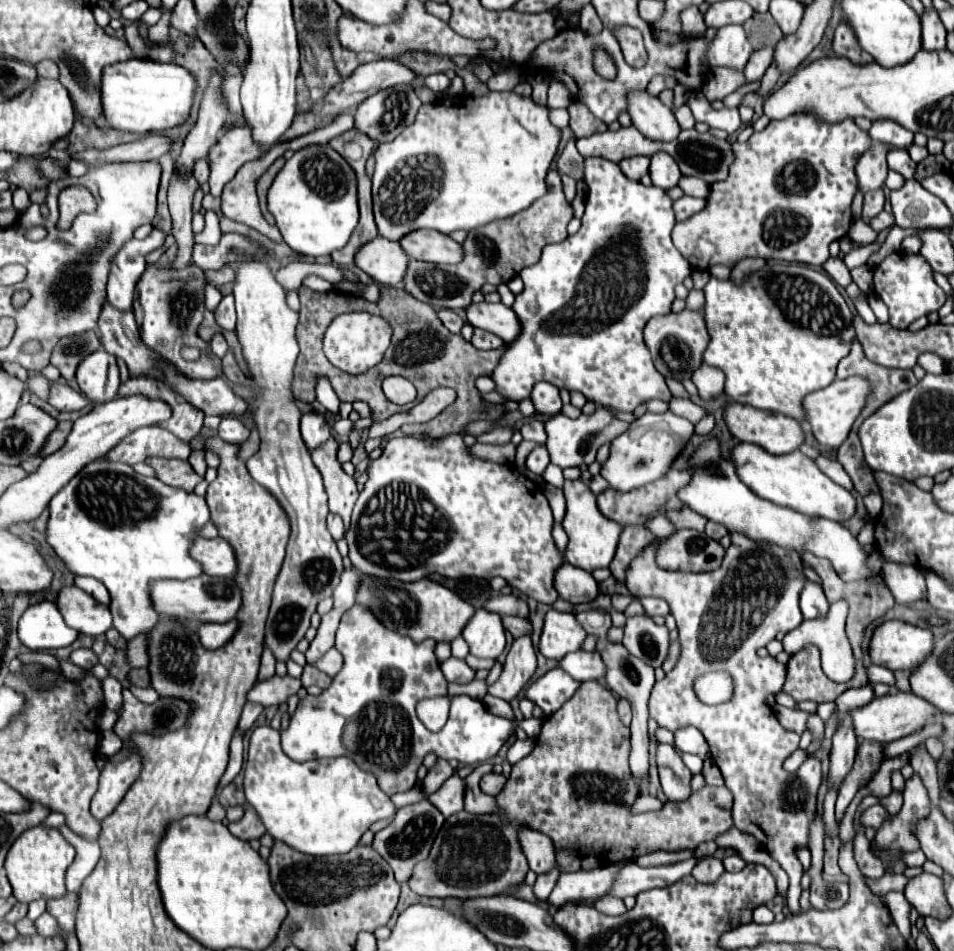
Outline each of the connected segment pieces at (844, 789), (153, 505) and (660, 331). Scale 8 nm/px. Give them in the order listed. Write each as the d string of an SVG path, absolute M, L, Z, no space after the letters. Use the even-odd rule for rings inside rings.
M863 741L859 745L853 771L845 777L845 781L841 785L841 791L839 791L839 797L837 797L837 807L835 807L837 823L843 821L845 811L847 811L847 805L853 801L853 797L859 791L859 787L865 785L865 783L869 783L871 775L879 769L881 749L883 749L881 743L871 743L871 741Z
M93 461L89 463L83 471L79 471L71 483L67 483L53 499L51 499L51 505L49 505L49 523L47 523L47 543L57 551L57 555L65 561L65 565L69 567L71 573L75 575L89 575L89 577L95 577L97 581L101 581L109 595L111 595L111 613L113 613L113 627L129 641L137 635L149 633L155 623L159 621L159 615L153 607L153 601L149 599L149 587L155 579L191 579L191 577L199 577L203 575L203 567L199 563L195 563L195 559L191 557L191 545L197 537L197 533L203 529L205 523L211 521L211 515L209 515L209 509L207 509L207 503L203 497L197 497L195 493L187 493L187 491L181 491L179 487L169 487L161 481L157 481L155 477L143 477L139 473L135 473L135 469L127 463L111 463L111 461Z
M683 309L681 313L669 313L663 317L655 317L645 325L645 345L651 351L653 363L663 377L673 377L677 381L691 379L697 367L703 363L703 351L709 343L709 335L705 329L705 321L701 313Z

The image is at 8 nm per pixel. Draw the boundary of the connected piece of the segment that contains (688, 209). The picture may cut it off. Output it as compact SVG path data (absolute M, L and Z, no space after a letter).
M681 197L673 203L673 209L675 209L675 215L677 215L677 221L685 221L689 219L691 215L695 215L697 211L701 211L705 207L705 199L695 199L695 197Z

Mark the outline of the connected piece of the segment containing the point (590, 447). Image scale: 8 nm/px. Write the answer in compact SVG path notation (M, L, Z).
M599 407L593 415L581 415L579 419L569 419L565 415L553 415L545 421L545 431L547 431L547 451L551 453L551 463L559 467L579 467L579 465L591 465L595 461L597 449L623 431L627 431L629 423L615 419L607 409Z

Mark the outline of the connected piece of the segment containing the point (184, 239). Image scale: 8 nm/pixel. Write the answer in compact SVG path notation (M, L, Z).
M175 169L169 183L169 211L173 219L171 235L179 243L179 257L173 261L173 267L185 267L191 263L191 249L195 243L191 231L191 207L197 189L199 183L193 173L181 173Z

